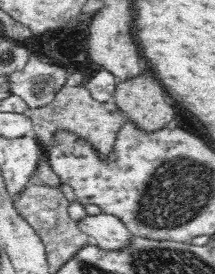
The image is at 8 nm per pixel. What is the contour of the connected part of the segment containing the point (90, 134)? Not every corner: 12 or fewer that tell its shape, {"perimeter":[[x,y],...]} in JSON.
{"perimeter":[[61,85],[29,108],[35,138],[54,149],[56,131],[89,143],[108,161],[126,122],[112,101],[84,85]]}

